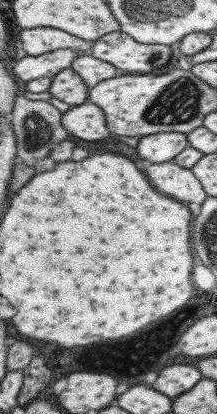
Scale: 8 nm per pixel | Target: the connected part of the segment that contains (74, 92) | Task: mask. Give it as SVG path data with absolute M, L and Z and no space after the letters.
M70 67L62 69L51 77L47 91L52 97L64 101L69 106L77 106L86 102L88 89L89 87Z

